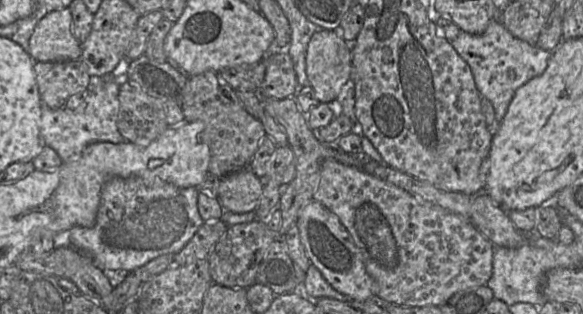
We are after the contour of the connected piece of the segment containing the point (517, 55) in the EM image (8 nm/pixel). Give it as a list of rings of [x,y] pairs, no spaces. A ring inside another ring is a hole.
[[[500,19],[492,20],[487,29],[479,35],[460,31],[451,44],[470,66],[476,87],[481,97],[492,103],[498,123],[504,119],[517,89],[532,78],[541,75],[546,70],[552,54],[514,37]],[[509,70],[515,71],[514,78],[510,78]]]

